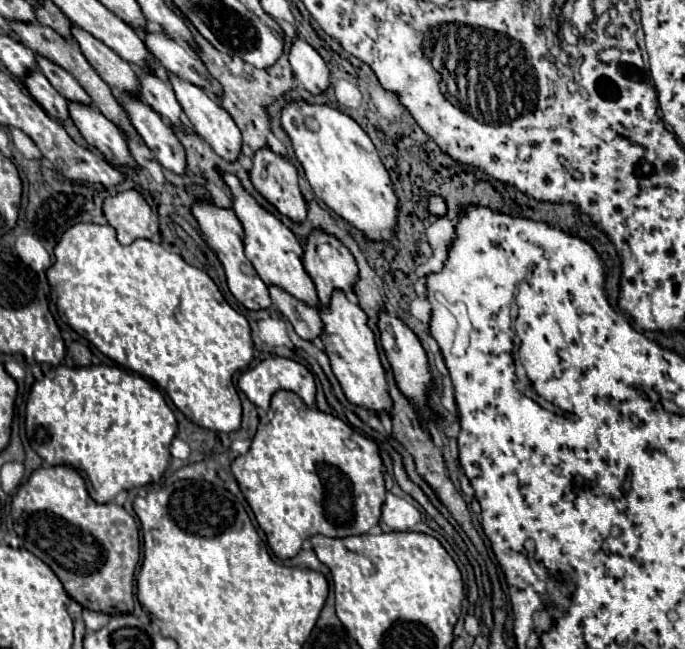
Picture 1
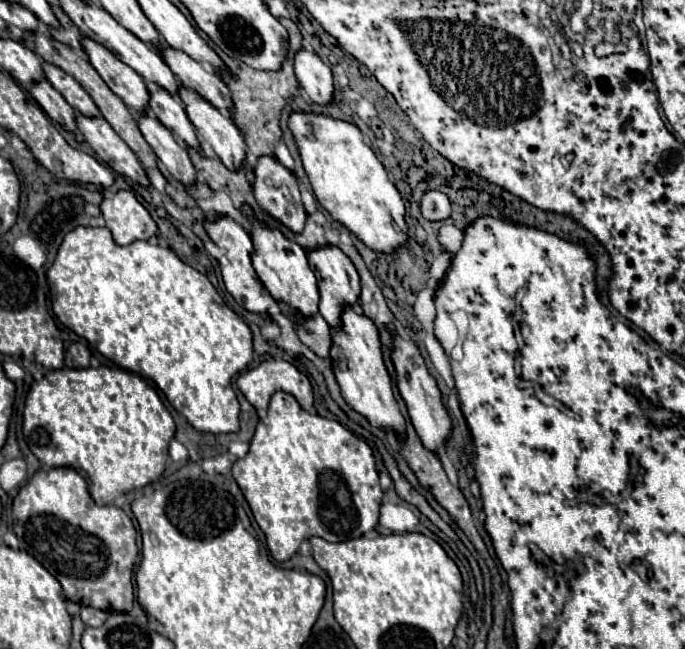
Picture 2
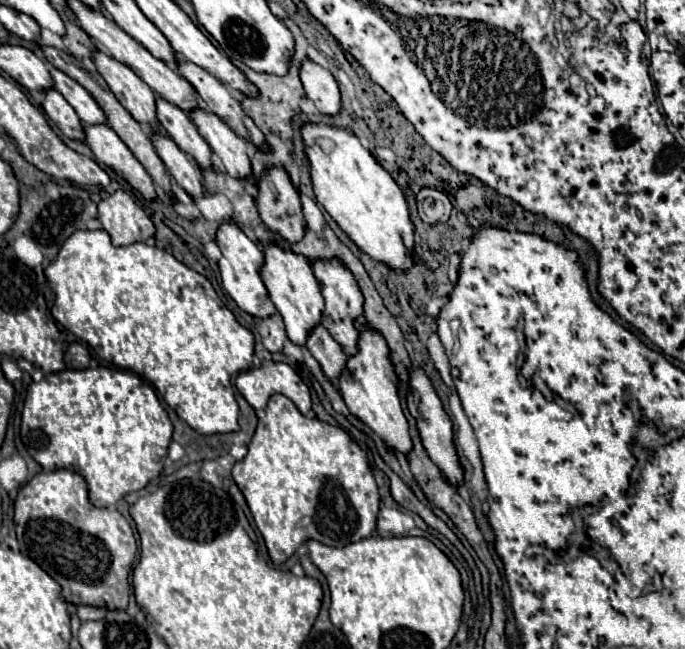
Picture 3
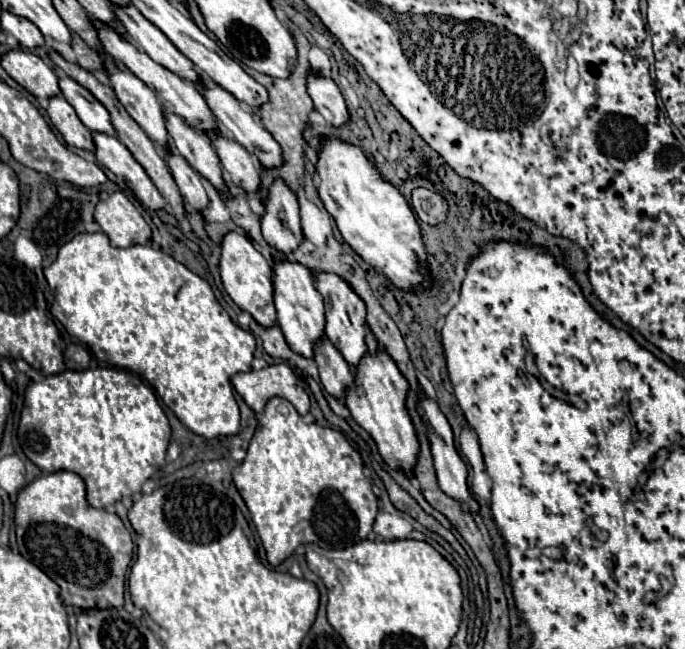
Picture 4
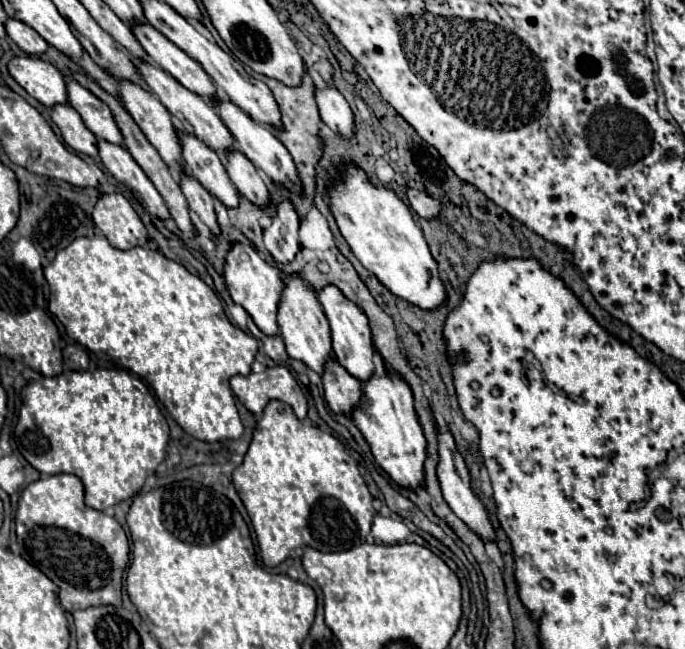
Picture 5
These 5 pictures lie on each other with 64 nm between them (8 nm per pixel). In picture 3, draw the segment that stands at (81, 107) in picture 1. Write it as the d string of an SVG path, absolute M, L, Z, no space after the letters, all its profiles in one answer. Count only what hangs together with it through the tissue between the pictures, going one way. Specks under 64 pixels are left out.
M84 124L84 134L86 134L86 144L90 146L100 164L112 168L144 198L148 200L156 198L152 178L108 124Z

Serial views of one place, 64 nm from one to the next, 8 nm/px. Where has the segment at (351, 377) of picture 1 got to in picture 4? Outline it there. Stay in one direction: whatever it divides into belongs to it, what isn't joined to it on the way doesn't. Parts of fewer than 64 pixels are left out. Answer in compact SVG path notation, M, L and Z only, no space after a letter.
M378 348L374 354L368 352L354 370L354 382L346 388L344 402L352 414L352 418L376 440L382 458L398 470L410 472L416 464L418 456L418 438L412 426L412 420L406 412L406 392L408 382L400 374L394 360L386 354L384 348Z

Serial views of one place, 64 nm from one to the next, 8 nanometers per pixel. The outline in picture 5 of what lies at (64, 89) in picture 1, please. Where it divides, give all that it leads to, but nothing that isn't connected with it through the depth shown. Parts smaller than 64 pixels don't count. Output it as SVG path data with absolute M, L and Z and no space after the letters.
M76 80L66 82L66 92L68 92L68 104L80 114L84 124L98 140L124 144L122 134L114 122L114 116L102 100L98 100L90 90L80 86Z

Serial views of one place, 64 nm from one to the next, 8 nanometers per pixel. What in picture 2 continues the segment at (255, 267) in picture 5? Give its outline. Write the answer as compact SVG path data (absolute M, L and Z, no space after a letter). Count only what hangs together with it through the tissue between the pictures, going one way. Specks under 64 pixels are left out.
M218 216L216 220L204 220L204 230L208 232L210 240L222 250L222 258L220 258L220 270L222 270L222 278L226 284L226 290L234 296L234 300L244 306L248 312L270 312L272 308L276 308L274 298L270 296L270 292L264 288L264 284L260 284L260 278L256 276L252 262L250 262L250 252L252 252L252 240L248 236L248 232L236 224L230 216Z

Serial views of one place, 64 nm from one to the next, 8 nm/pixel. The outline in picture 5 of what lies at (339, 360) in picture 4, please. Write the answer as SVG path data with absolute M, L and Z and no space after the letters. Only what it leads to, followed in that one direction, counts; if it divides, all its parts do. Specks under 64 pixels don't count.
M330 356L324 366L322 382L326 392L326 402L334 412L350 414L352 408L356 408L362 396L360 380L356 380L344 366L340 366L334 356Z

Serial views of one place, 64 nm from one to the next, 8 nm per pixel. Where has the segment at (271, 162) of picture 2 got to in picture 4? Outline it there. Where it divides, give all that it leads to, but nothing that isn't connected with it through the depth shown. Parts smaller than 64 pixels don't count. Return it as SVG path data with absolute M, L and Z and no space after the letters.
M276 178L268 188L262 214L262 234L266 242L282 254L296 250L304 240L296 194L282 178Z

